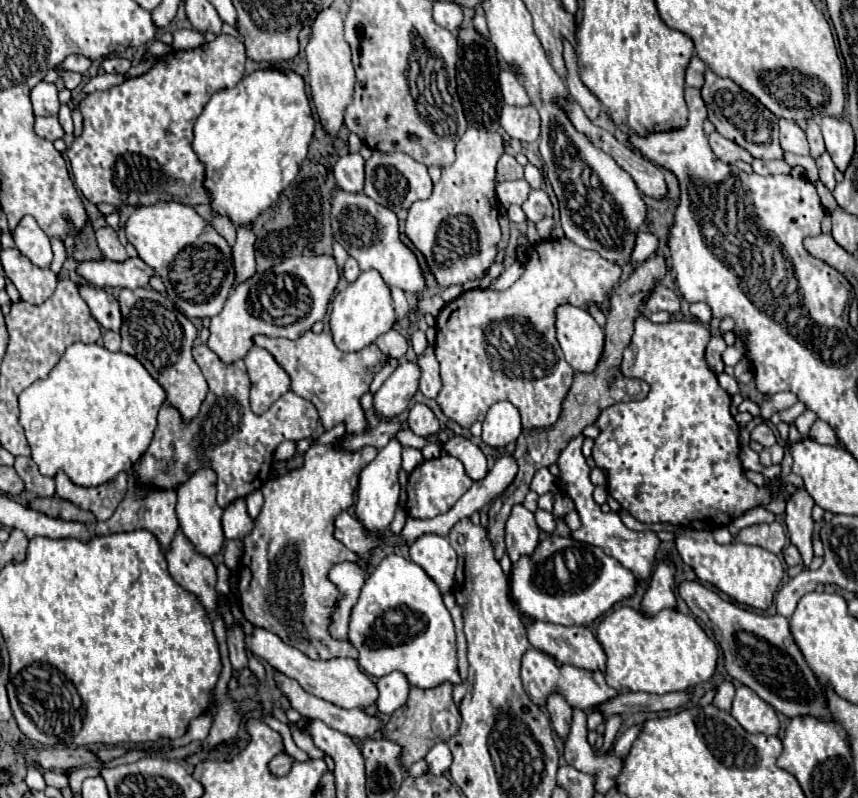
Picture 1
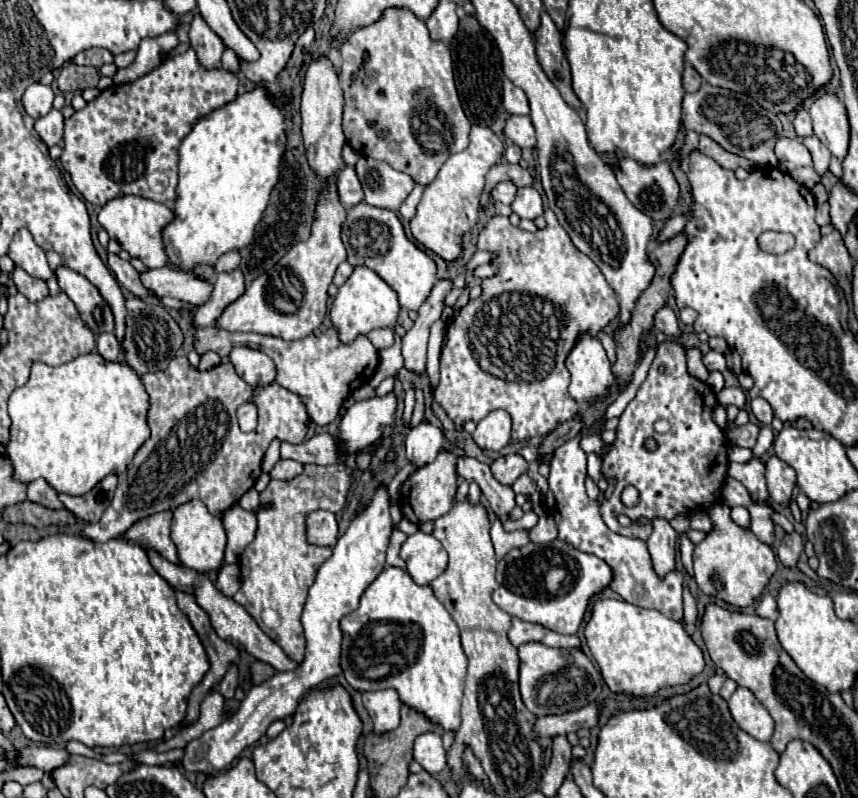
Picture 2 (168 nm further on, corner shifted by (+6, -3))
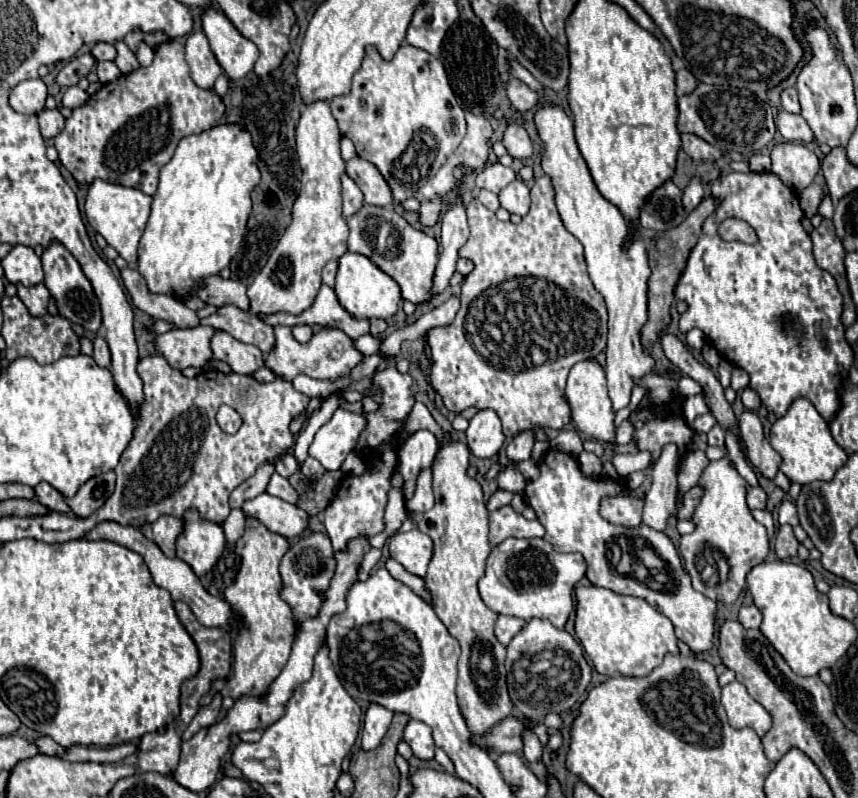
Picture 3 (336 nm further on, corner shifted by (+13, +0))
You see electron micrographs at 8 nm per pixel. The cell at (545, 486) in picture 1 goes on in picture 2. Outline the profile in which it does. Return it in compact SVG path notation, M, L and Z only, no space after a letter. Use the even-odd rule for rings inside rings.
M522 473L514 483L512 483L512 489L514 489L514 493L524 493L524 495L532 495L534 491L536 491L536 483L526 475L526 473Z

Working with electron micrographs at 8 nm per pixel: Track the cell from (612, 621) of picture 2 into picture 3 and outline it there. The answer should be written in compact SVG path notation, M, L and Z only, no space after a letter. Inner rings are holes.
M577 586L575 596L577 596L575 632L599 674L609 678L611 676L643 678L663 662L665 654L679 654L671 620L659 614L645 600L633 596L619 596L611 590L597 586Z

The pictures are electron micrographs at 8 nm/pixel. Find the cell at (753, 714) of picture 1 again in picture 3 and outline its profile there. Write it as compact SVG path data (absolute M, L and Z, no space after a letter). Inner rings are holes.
M737 680L723 688L721 704L733 728L751 728L759 738L771 728L769 712L755 698L751 698L747 688Z

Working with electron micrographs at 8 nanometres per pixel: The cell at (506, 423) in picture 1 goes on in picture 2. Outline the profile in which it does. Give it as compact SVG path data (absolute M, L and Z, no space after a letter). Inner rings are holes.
M504 409L490 411L476 427L474 441L484 451L500 451L510 443L510 415Z

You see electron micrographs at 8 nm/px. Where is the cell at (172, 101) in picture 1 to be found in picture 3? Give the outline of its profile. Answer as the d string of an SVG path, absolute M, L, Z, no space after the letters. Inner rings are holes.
M171 40L157 46L151 66L103 84L83 106L75 108L61 134L55 136L55 148L59 162L79 184L89 186L101 178L153 196L159 170L171 160L177 142L183 136L199 134L201 128L215 126L223 112L223 98L213 88L203 90L191 80L185 48L181 42Z

